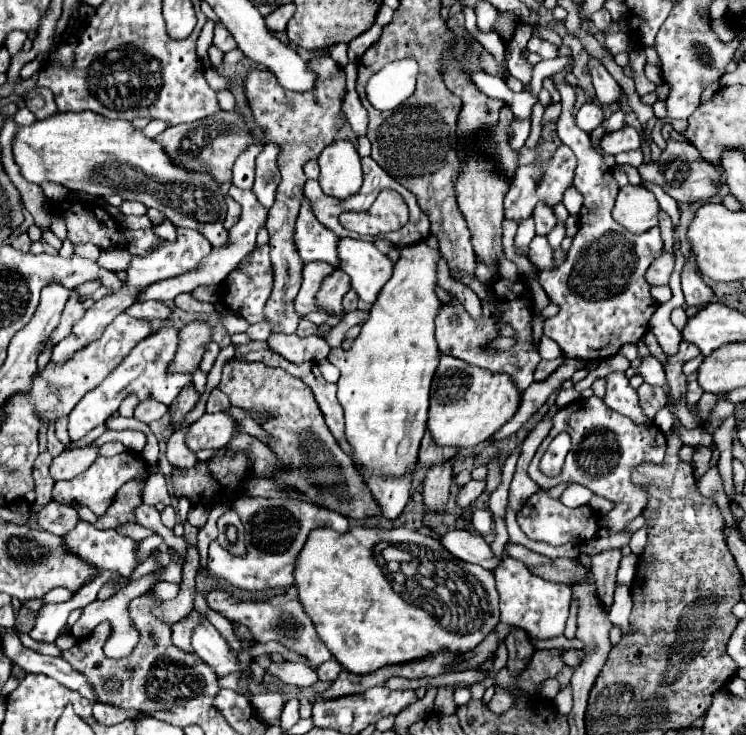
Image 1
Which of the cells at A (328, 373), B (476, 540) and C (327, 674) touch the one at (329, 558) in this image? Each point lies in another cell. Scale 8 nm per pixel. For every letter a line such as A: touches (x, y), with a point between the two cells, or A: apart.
A: apart
B: touches (461, 559)
C: touches (337, 662)

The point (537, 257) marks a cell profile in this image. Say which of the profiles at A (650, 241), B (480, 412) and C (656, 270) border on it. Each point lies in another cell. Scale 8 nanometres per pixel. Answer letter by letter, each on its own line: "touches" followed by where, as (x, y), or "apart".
A: touches (548, 269)
B: apart
C: apart

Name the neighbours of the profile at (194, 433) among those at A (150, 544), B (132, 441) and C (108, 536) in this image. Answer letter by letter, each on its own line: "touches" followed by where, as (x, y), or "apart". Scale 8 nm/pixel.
A: apart
B: apart
C: apart

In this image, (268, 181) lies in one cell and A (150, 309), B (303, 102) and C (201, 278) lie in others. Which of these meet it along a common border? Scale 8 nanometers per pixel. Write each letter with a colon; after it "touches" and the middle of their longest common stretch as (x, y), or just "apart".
A: apart
B: touches (279, 171)
C: touches (258, 200)

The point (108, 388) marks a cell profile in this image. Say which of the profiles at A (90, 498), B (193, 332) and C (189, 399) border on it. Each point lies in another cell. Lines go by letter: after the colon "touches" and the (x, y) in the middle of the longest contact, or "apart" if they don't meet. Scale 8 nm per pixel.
A: apart
B: touches (172, 360)
C: touches (178, 393)

